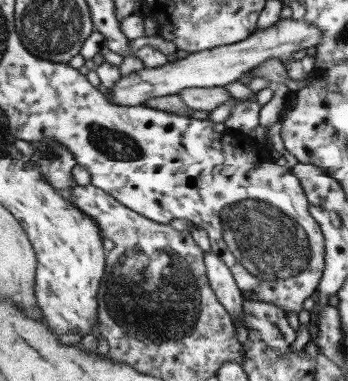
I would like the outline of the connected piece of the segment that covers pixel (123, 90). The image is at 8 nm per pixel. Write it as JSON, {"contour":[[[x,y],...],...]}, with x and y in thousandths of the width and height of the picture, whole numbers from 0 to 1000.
{"contour":[[[833,45],[799,50],[759,76],[733,76],[701,105],[592,129],[569,139],[546,139],[529,155],[509,155],[457,178],[420,181],[417,176],[351,199],[310,234],[307,257],[345,278],[408,278],[428,257],[483,255],[506,249],[529,231],[606,231],[644,228],[684,213],[718,181],[733,178],[776,152],[816,155],[856,150],[891,136],[925,110],[925,81],[879,55],[839,52]]]}

